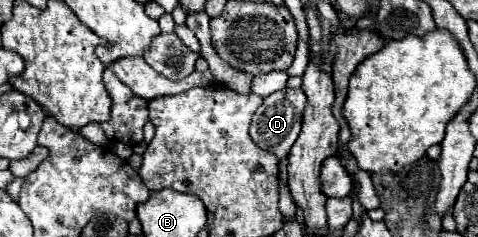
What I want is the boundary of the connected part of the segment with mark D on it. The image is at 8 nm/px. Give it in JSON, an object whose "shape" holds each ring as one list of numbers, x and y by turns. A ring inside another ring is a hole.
{"shape":[[292,88,292,90,280,90,274,92,270,96,264,98,264,102,260,104,260,108,254,112,252,116,252,124,250,124,250,138,264,150,272,152,274,156,278,156,278,160,284,160,292,148,292,144,296,142,298,134,300,134,300,124,302,124,302,112,306,106,306,96,300,88]]}

